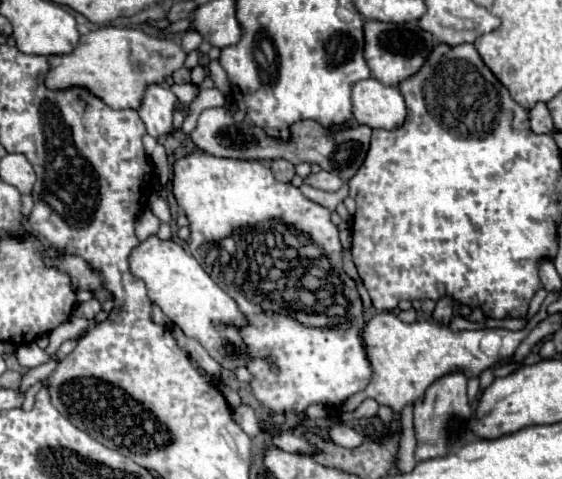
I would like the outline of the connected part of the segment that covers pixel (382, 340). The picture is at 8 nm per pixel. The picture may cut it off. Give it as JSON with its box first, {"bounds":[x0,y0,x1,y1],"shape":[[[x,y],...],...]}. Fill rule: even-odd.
{"bounds":[340,313,494,413],"shape":[[[378,313],[362,331],[362,339],[374,369],[372,383],[362,393],[350,397],[340,411],[354,411],[362,399],[372,397],[380,405],[390,407],[394,413],[402,413],[406,405],[422,399],[424,391],[444,375],[462,371],[466,377],[478,377],[484,369],[494,365],[494,361],[480,351],[482,335],[484,331],[452,331],[450,327],[434,321],[404,323],[396,317],[396,313]]]}

